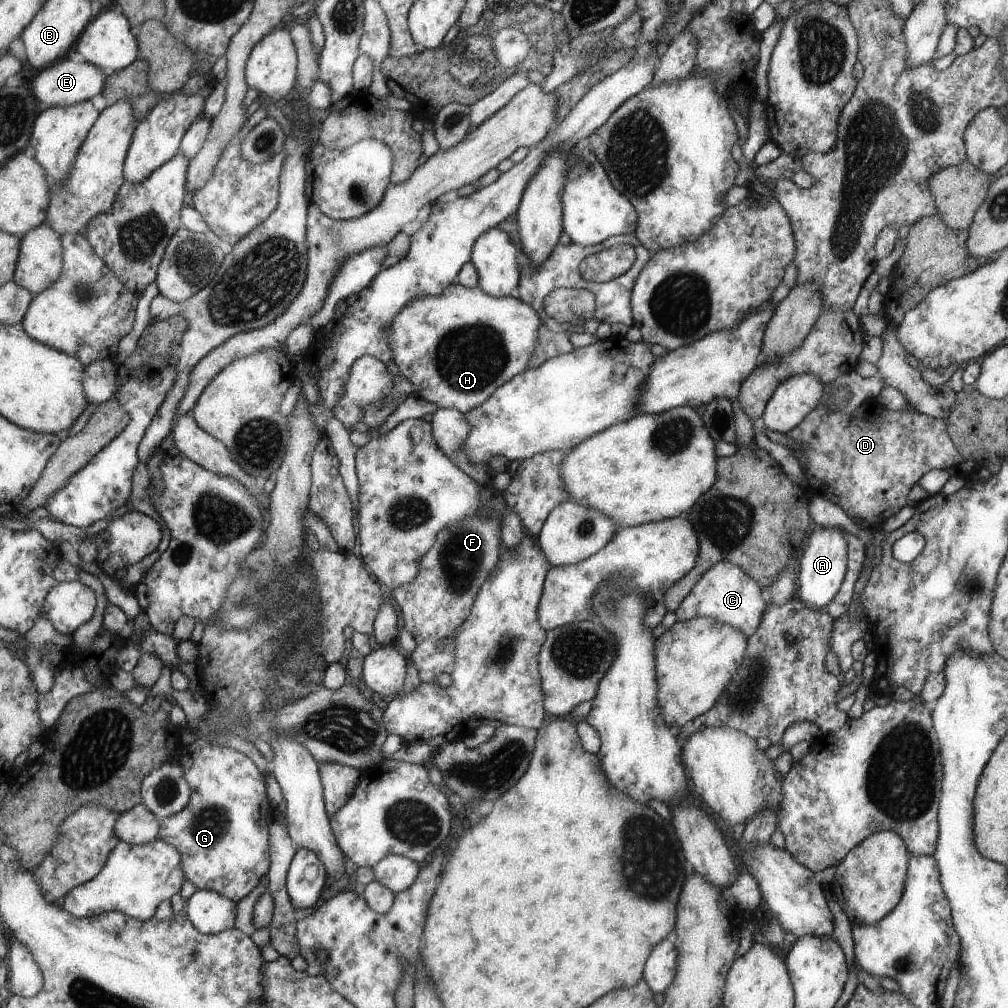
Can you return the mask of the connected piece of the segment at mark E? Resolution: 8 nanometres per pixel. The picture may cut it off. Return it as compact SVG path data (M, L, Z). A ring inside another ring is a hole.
M64 58L40 71L32 82L34 96L39 102L46 102L48 106L70 106L90 101L96 94L104 94L105 86L108 85L108 73L88 61L78 63Z

